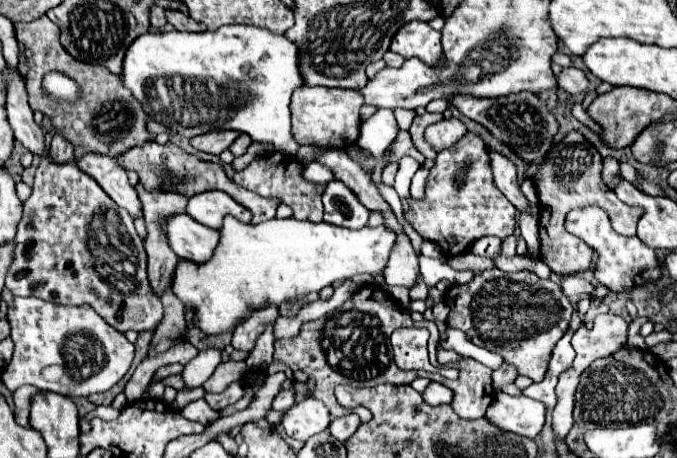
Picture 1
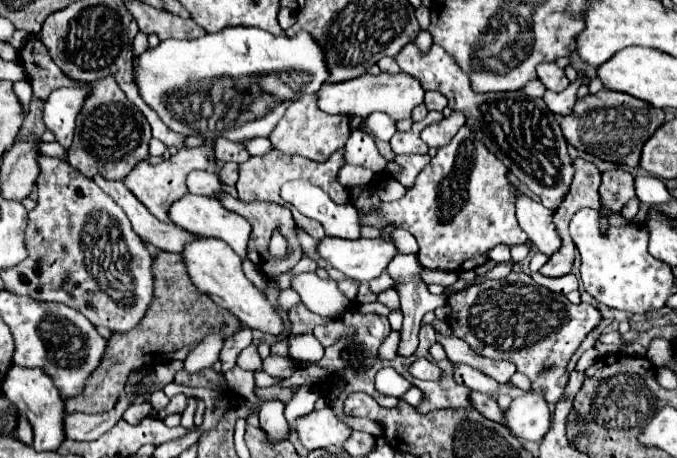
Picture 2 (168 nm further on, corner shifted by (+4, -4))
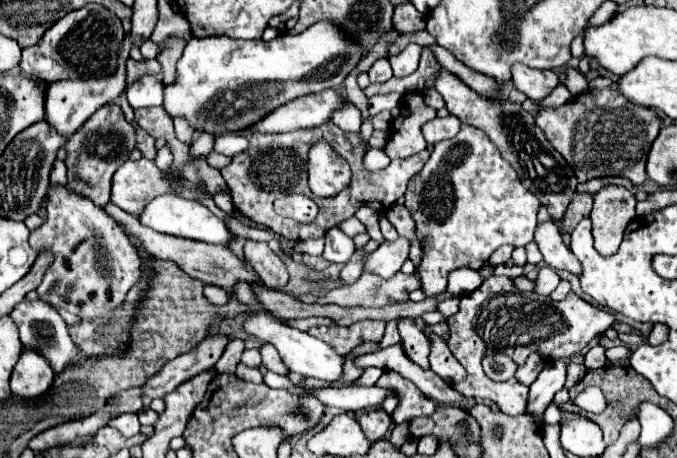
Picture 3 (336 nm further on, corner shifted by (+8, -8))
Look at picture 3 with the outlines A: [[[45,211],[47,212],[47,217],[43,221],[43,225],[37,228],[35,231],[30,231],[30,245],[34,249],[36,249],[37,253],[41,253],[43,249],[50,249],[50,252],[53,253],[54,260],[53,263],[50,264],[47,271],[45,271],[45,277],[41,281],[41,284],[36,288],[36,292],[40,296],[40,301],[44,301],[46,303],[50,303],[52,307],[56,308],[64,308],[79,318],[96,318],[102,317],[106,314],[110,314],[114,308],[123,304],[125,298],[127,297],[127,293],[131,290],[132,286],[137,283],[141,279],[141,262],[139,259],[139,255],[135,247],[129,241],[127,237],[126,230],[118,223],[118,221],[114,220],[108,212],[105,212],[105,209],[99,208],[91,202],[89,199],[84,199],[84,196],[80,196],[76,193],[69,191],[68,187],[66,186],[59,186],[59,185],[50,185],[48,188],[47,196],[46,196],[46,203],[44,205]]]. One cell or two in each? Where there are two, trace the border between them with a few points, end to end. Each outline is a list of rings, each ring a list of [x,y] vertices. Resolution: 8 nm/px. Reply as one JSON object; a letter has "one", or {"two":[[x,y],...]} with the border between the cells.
{"A":"one"}

